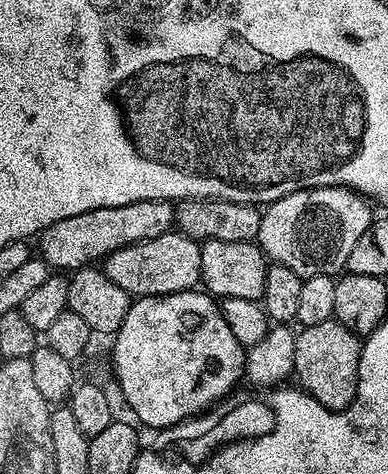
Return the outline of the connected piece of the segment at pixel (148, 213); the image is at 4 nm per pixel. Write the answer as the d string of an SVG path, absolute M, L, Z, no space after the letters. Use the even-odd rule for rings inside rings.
M137 201L120 207L100 207L84 211L84 215L60 219L41 233L40 256L54 271L85 269L109 257L117 249L171 232L175 228L174 211L175 206L168 201Z

